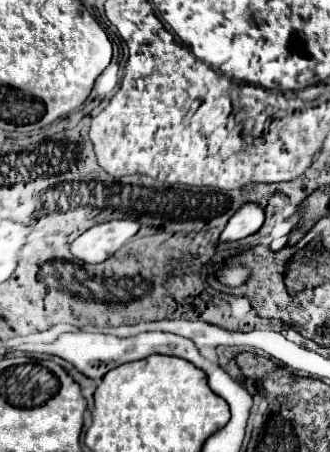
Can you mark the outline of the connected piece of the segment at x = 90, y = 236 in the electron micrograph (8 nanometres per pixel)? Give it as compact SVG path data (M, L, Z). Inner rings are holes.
M112 220L92 226L70 244L70 254L84 264L100 264L122 248L138 228L140 224L134 220Z

